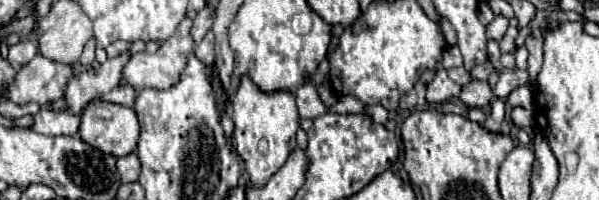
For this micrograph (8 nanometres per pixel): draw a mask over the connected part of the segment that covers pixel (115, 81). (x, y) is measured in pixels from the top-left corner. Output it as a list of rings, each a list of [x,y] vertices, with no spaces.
[[[138,40],[130,46],[130,50],[122,52],[120,56],[108,58],[98,68],[82,70],[78,76],[74,76],[68,82],[68,88],[66,88],[66,94],[64,94],[66,100],[68,100],[68,110],[78,114],[78,112],[84,110],[84,106],[88,102],[92,102],[94,98],[100,98],[100,94],[108,94],[110,90],[120,86],[122,68],[126,66],[126,60],[130,60],[130,56],[134,52],[142,52],[144,48],[146,48],[146,42]]]

